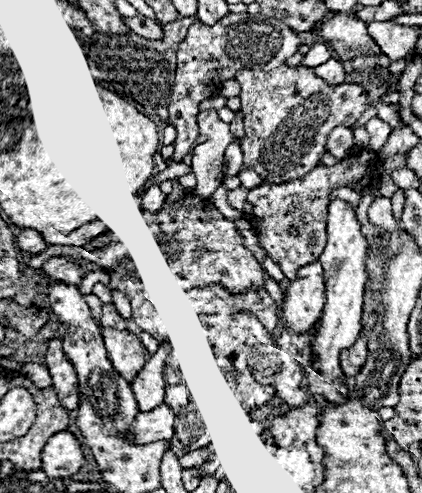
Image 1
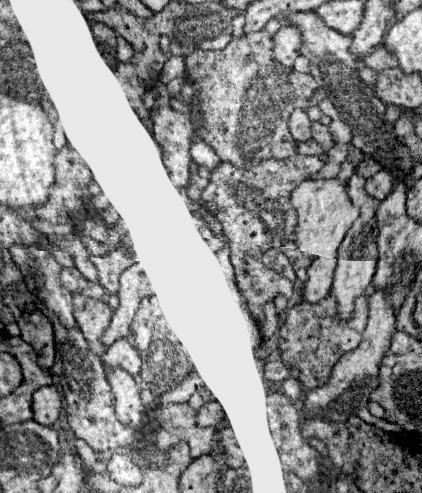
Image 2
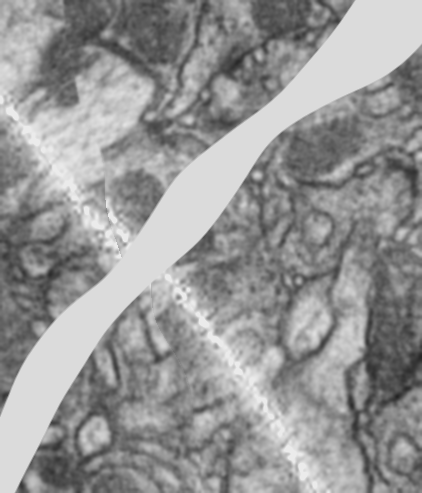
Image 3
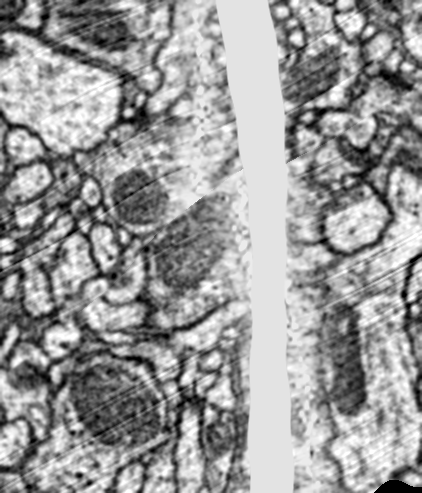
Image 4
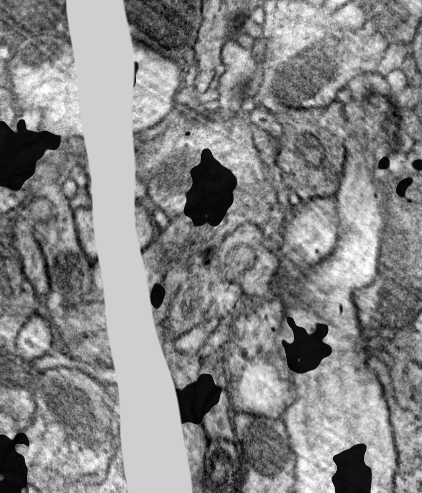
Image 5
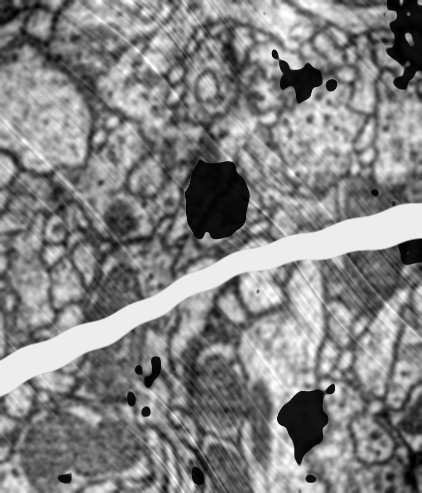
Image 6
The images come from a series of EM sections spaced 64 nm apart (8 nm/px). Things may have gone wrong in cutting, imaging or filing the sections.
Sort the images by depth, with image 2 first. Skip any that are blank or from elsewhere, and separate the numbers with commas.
2, 1, 5, 3, 4, 6

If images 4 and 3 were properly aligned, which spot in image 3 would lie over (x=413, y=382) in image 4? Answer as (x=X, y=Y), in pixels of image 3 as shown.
(x=360, y=490)

